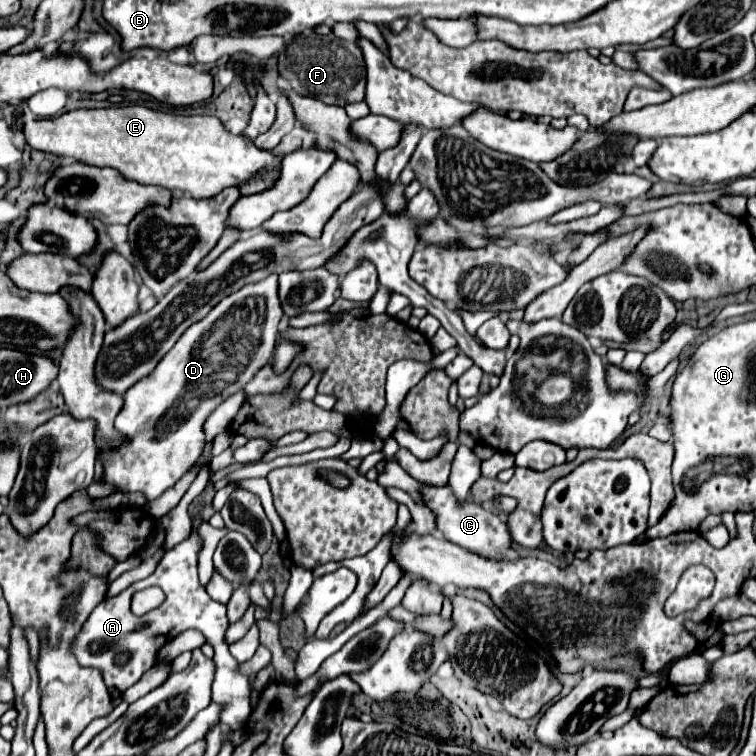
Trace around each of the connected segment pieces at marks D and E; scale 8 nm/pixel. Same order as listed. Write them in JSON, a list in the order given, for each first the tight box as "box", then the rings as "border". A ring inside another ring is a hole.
[{"box":[99,275,283,501],"border":[[[269,275],[267,279],[247,283],[239,291],[221,299],[205,319],[193,323],[171,347],[171,351],[157,363],[157,367],[125,393],[125,405],[115,419],[115,427],[131,439],[117,449],[99,453],[99,459],[105,465],[103,481],[119,485],[119,491],[141,491],[147,495],[147,501],[157,499],[165,489],[173,487],[203,453],[203,423],[207,415],[215,411],[215,407],[219,407],[229,395],[241,391],[253,379],[253,375],[273,357],[277,323],[281,321],[281,317],[283,311],[277,295],[277,275]]]},{"box":[25,105,281,199],"border":[[[131,105],[131,107],[109,107],[109,109],[77,109],[71,113],[65,113],[55,119],[43,119],[43,121],[27,121],[25,123],[25,139],[33,149],[53,153],[59,157],[69,157],[93,165],[107,165],[127,179],[135,179],[137,183],[145,185],[159,185],[165,189],[171,189],[175,193],[187,193],[197,199],[215,197],[219,191],[227,187],[237,187],[241,195],[253,195],[261,193],[279,179],[281,175],[281,157],[271,155],[269,151],[257,149],[251,139],[245,135],[233,135],[225,129],[221,119],[209,117],[209,115],[173,115],[163,111],[153,111],[143,105]]]}]

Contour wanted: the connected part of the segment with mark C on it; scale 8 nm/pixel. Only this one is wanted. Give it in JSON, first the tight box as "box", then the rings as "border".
{"box":[421,485,511,559],"border":[[[447,485],[423,487],[421,499],[423,499],[423,505],[431,509],[435,515],[435,529],[451,543],[465,547],[469,551],[477,551],[479,555],[485,555],[485,557],[495,557],[495,559],[505,559],[507,553],[511,551],[511,535],[507,533],[505,523],[499,519],[499,515],[491,513],[483,505],[477,505],[473,501],[457,503],[453,491],[449,491]]]}

